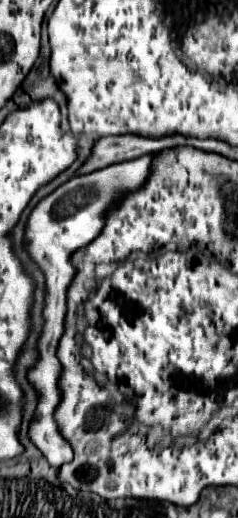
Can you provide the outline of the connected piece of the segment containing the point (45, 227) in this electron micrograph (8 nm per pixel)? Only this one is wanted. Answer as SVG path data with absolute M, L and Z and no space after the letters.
M142 155L134 161L124 161L118 165L108 165L104 169L76 175L62 187L58 187L52 195L44 197L30 213L26 239L28 239L28 253L36 261L36 265L46 275L46 307L44 307L44 333L40 337L40 359L38 365L30 371L28 379L40 391L40 405L36 411L36 421L30 425L30 439L34 445L44 453L48 463L60 469L64 463L72 461L72 445L68 439L62 437L60 427L54 419L54 411L60 405L62 391L60 391L60 375L62 363L56 357L58 341L64 333L64 317L66 317L66 297L68 289L76 277L76 267L72 263L74 253L82 251L90 241L98 237L98 233L106 225L106 215L130 193L144 187L146 179L152 173L152 159L154 155Z

